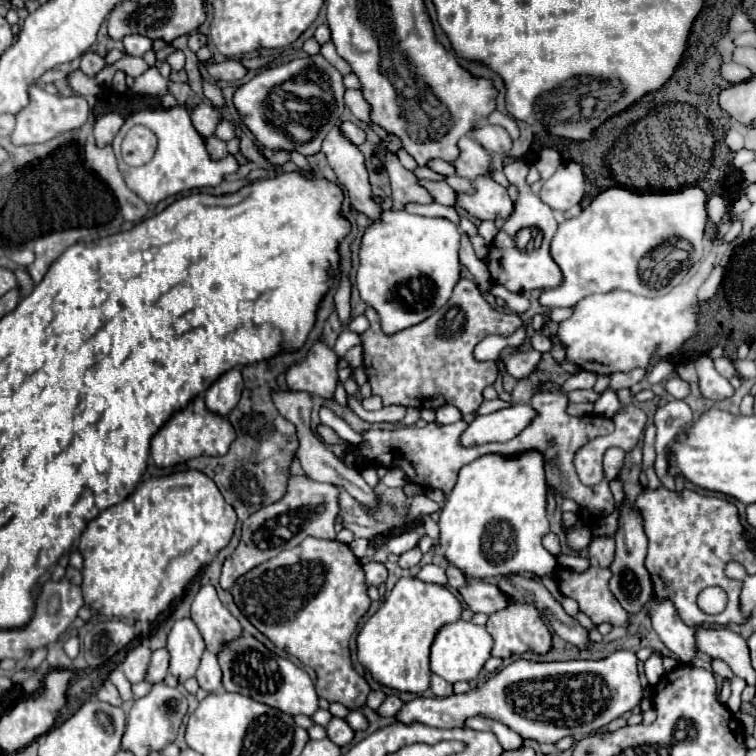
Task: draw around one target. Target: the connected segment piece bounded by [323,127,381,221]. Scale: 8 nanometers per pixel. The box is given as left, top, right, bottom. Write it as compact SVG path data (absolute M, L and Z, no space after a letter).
M333 127L323 139L323 153L327 155L327 161L333 167L341 187L347 191L351 205L371 221L379 221L381 207L373 199L363 153L349 143L337 127Z

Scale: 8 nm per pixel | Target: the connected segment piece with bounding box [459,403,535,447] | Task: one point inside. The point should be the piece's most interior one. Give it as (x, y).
(502, 425)

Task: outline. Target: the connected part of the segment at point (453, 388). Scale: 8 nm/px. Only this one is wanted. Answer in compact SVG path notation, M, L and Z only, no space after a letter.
M461 279L443 309L435 311L425 321L407 327L399 333L385 335L379 325L379 315L373 307L367 307L365 317L371 321L371 327L361 335L363 341L363 367L367 373L367 381L373 389L373 395L383 399L383 405L403 405L403 407L441 407L441 405L455 405L461 413L477 411L479 405L485 401L483 389L493 385L497 379L497 367L493 361L477 361L473 357L473 349L479 341L487 335L501 335L509 337L521 325L521 317L517 313L505 313L503 309L491 307L481 291L477 289L475 281Z

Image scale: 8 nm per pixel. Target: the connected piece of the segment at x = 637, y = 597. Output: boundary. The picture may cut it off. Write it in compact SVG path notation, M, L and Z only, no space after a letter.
M625 507L621 511L621 519L619 519L619 529L615 533L615 543L617 543L617 551L615 551L615 559L611 563L611 581L609 581L609 589L615 595L615 599L623 605L623 609L627 613L639 613L647 601L653 597L653 589L651 589L651 579L649 573L645 569L645 555L647 555L647 537L643 533L643 519L639 515L639 511L635 511L633 507Z

